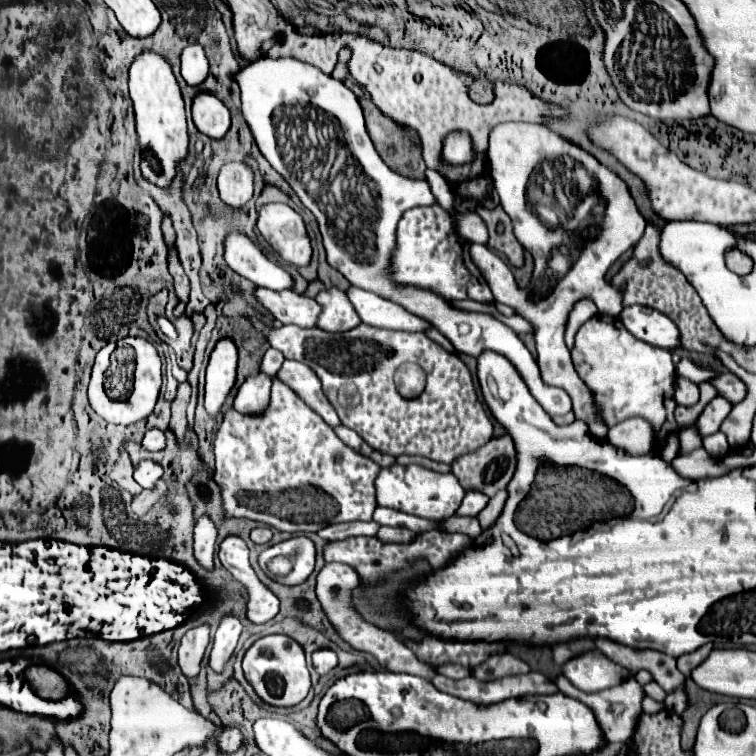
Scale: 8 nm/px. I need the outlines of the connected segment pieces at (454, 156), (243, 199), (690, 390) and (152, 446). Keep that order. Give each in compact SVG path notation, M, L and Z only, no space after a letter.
M452 132L444 140L444 158L450 164L468 164L474 158L472 140L464 132Z
M246 164L222 166L218 174L220 200L230 208L242 208L252 198L254 172Z
M677 377L674 384L674 401L678 405L692 406L699 400L698 385L687 378Z
M148 428L142 438L142 446L146 450L162 450L164 448L164 432L158 428Z

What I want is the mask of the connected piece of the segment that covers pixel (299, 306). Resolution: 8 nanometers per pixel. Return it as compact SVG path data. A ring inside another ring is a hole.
M260 288L256 292L256 298L264 308L272 312L272 316L278 322L294 324L300 328L314 328L322 312L322 306L314 298L306 294L296 294L292 290L272 292L272 290Z

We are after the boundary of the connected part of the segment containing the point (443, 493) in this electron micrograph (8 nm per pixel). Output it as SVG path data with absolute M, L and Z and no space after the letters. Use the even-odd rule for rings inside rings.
M394 464L390 468L384 468L376 480L376 500L378 506L388 506L406 514L422 516L428 520L446 520L454 516L460 502L464 498L464 488L456 480L454 474L440 474L416 464L400 466Z

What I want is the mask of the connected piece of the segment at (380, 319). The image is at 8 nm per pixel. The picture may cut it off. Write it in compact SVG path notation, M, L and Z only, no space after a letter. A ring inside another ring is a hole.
M352 286L348 290L348 296L364 324L388 330L408 330L408 332L424 332L430 326L426 320L406 312L402 306L392 304L372 292Z

